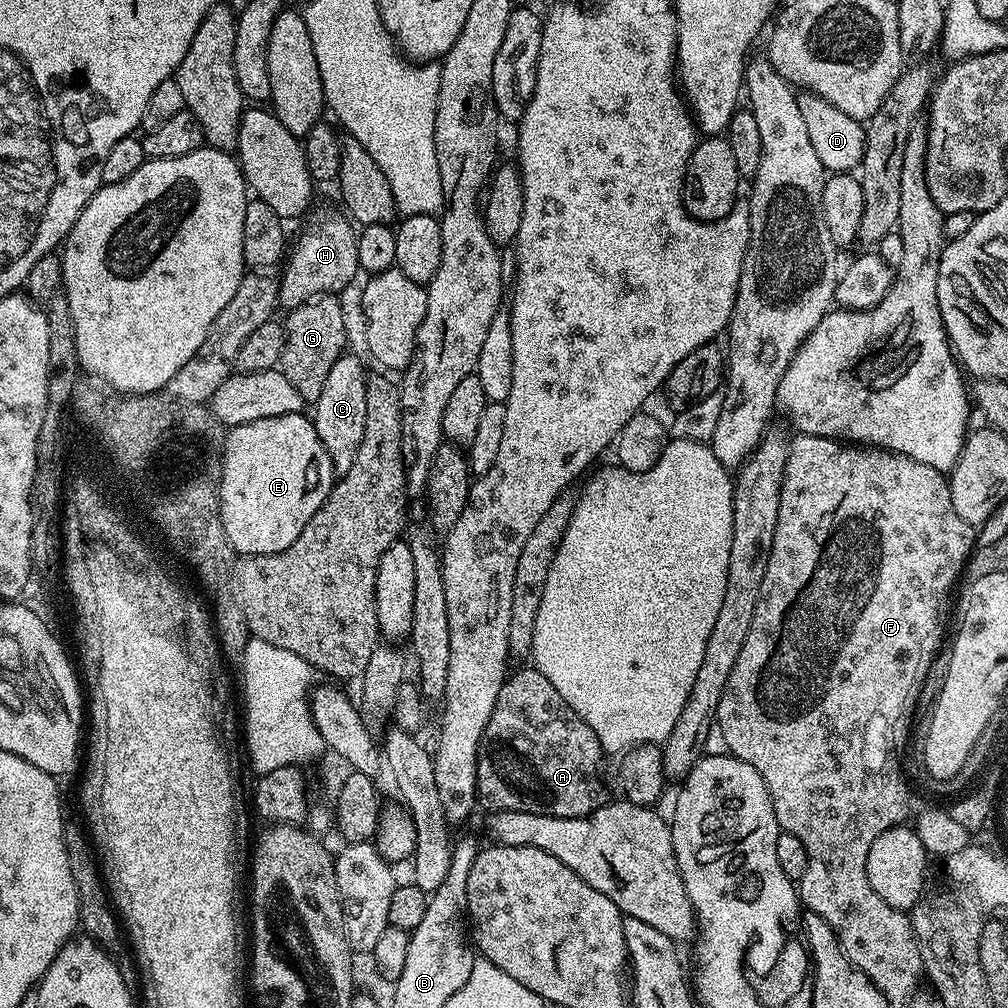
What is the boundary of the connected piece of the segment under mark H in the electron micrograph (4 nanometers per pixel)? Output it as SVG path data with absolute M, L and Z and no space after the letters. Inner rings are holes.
M347 215L328 216L325 220L320 220L317 224L312 224L300 237L296 240L296 245L291 245L290 251L286 256L286 263L283 265L284 277L278 280L278 304L281 309L291 310L302 306L308 300L313 300L316 296L325 294L343 293L343 288L348 288L355 278L356 272L361 271L358 262L358 235L357 229L354 227L353 221Z

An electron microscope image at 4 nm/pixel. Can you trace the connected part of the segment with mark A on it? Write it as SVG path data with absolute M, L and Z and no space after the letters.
M535 666L524 667L528 668L522 669L521 672L513 671L505 679L502 690L498 690L498 702L494 702L494 714L490 714L490 722L480 739L480 757L476 763L476 790L479 799L481 801L489 800L493 804L491 806L493 809L506 812L529 812L530 814L557 816L558 818L589 816L591 812L597 812L606 803L604 784L600 781L602 749L598 738L594 734L594 730L590 730L590 726L586 726L586 722L582 718L578 718L578 714L574 714L574 710L570 710L570 706L566 706L562 694L558 694L558 690L554 690L554 686L550 686L546 674L539 672Z

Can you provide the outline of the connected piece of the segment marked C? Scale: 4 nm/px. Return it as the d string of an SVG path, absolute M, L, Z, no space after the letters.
M345 354L338 358L338 362L334 362L334 366L330 366L330 374L326 374L326 386L322 386L322 394L318 394L318 398L314 401L316 413L311 413L310 419L312 425L318 430L318 438L322 438L322 446L326 446L326 454L330 454L330 462L334 466L337 477L343 478L350 470L350 466L354 466L354 458L358 454L358 446L362 446L362 434L366 430L366 390L368 389L369 369L364 369L364 364L356 356Z

